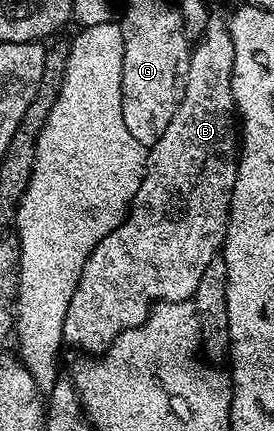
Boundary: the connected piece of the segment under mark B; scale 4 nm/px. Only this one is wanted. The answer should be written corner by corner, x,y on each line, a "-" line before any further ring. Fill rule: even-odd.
210,16
205,30
192,46
189,55
189,66
185,76
185,90
183,99
179,103
179,111
171,115
171,123
167,123
167,131
159,135
155,144
148,146
145,159
145,174
143,183
139,183
139,191
135,191
133,202
129,205
129,212
125,214
125,220
115,231
111,231
95,246
83,269
83,275
75,289
75,295
71,297
71,303
65,316
64,331
65,341
73,344
75,348
82,349
85,355
100,355
108,349
109,344
123,331
134,329
143,324
149,317
150,310
159,301
187,301
195,295
195,287
199,287
199,278
207,263
215,259
222,252
229,226
229,204
237,178
237,162
239,160
239,129
235,124
235,106
233,104
233,92
231,91
231,71
233,70
233,44
229,34
229,22
224,16

